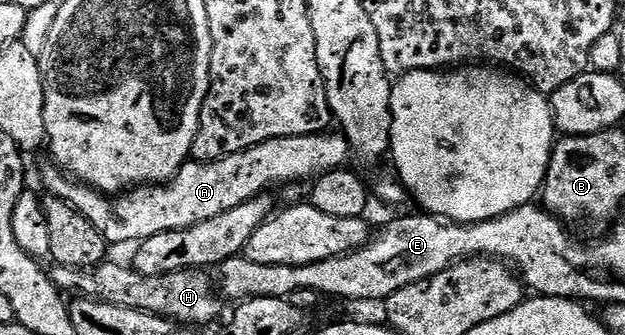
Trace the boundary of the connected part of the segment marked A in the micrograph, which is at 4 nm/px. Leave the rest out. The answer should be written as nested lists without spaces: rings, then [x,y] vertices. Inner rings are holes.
[[[328,130],[317,136],[290,136],[289,138],[273,138],[269,142],[261,142],[244,152],[229,154],[220,160],[196,160],[194,158],[181,166],[181,170],[166,184],[140,186],[127,190],[118,197],[114,204],[110,195],[98,188],[84,184],[58,167],[51,169],[43,176],[43,184],[50,195],[69,202],[107,239],[108,245],[131,244],[153,238],[153,234],[161,234],[169,230],[185,230],[189,226],[197,226],[197,222],[206,222],[209,218],[217,218],[217,214],[225,214],[225,210],[233,210],[233,206],[241,206],[255,196],[262,196],[274,184],[291,184],[294,180],[318,178],[324,172],[334,172],[344,167],[346,161],[353,156],[350,141],[342,134]]]

